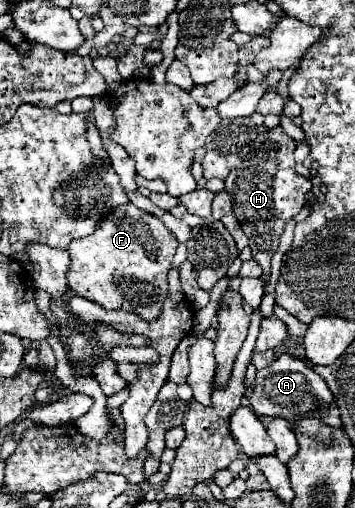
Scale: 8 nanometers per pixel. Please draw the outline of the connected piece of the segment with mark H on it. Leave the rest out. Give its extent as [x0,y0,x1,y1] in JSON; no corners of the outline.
[225,127,311,279]

